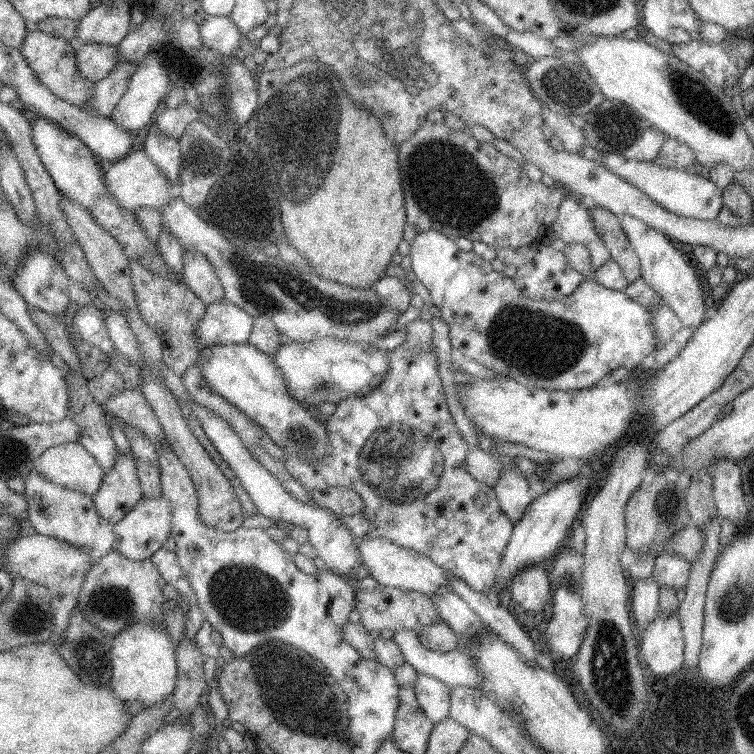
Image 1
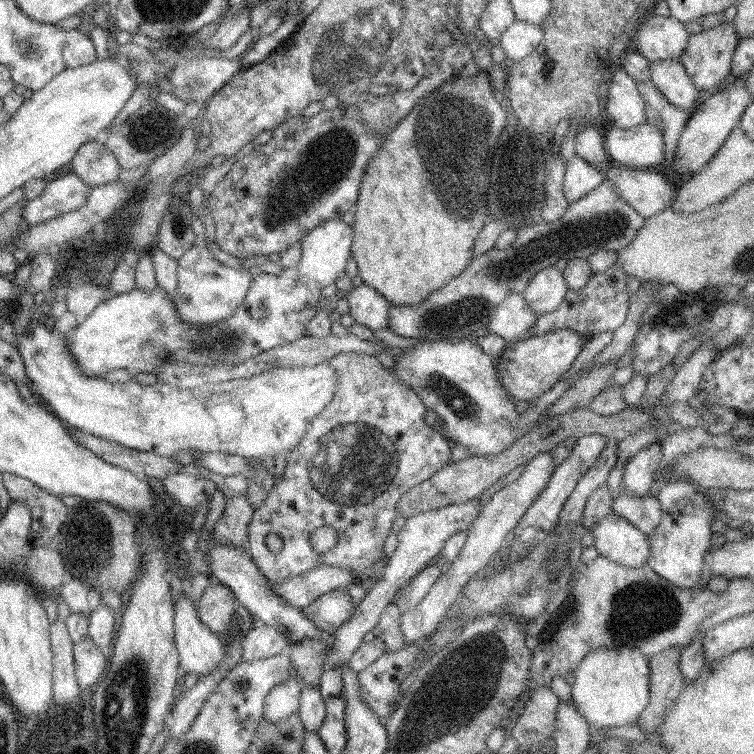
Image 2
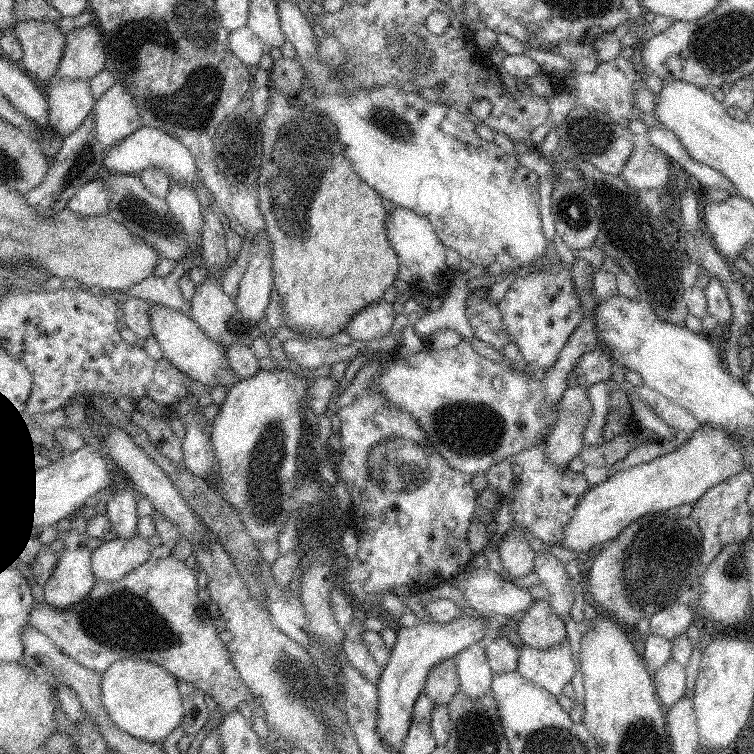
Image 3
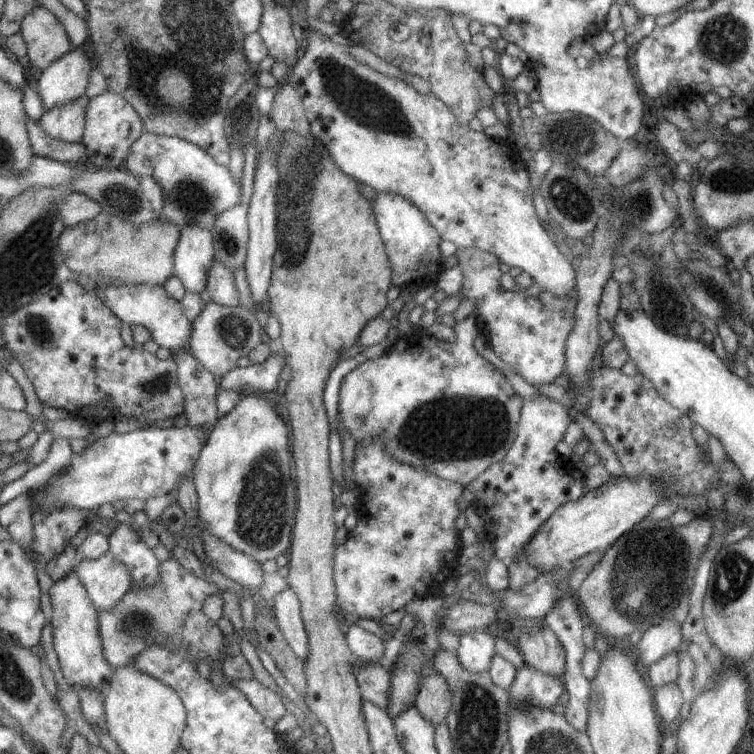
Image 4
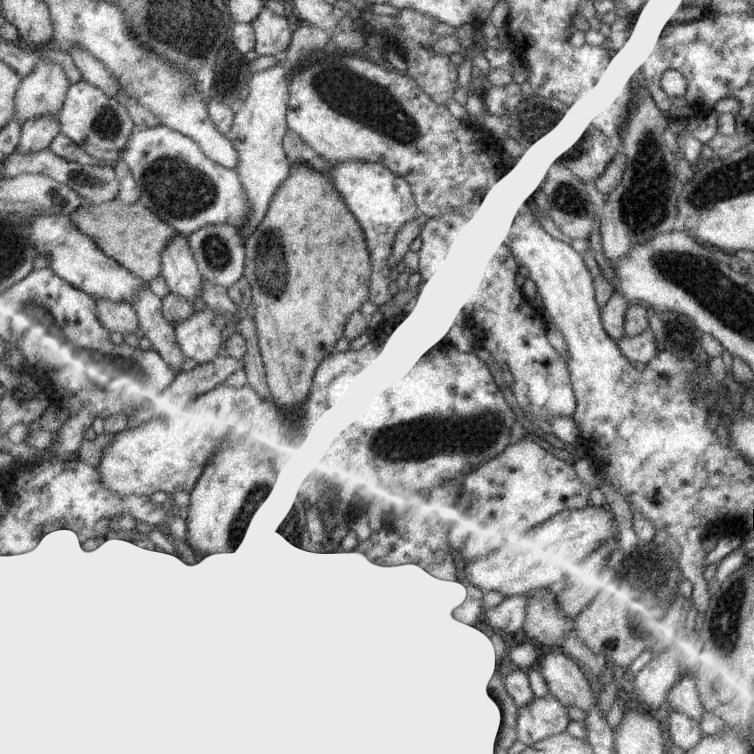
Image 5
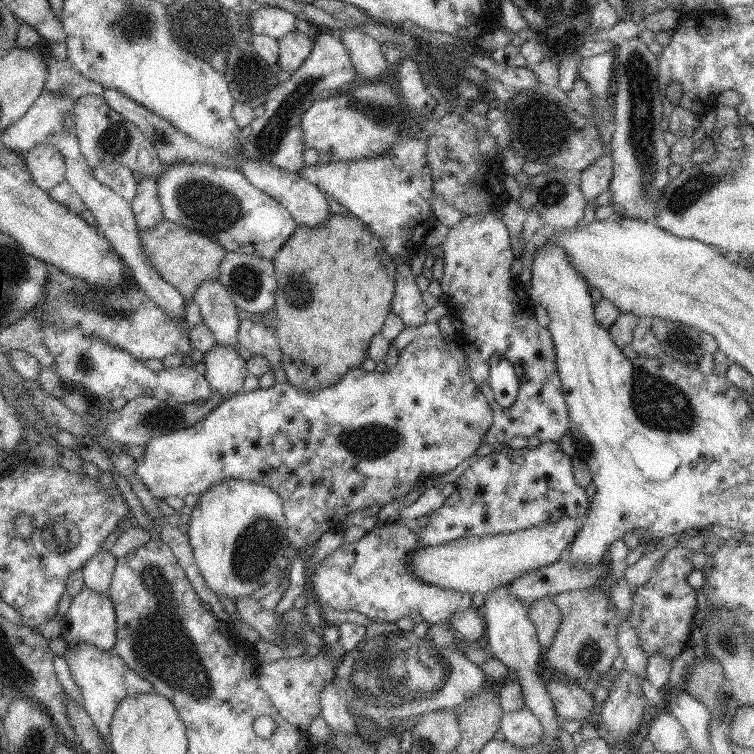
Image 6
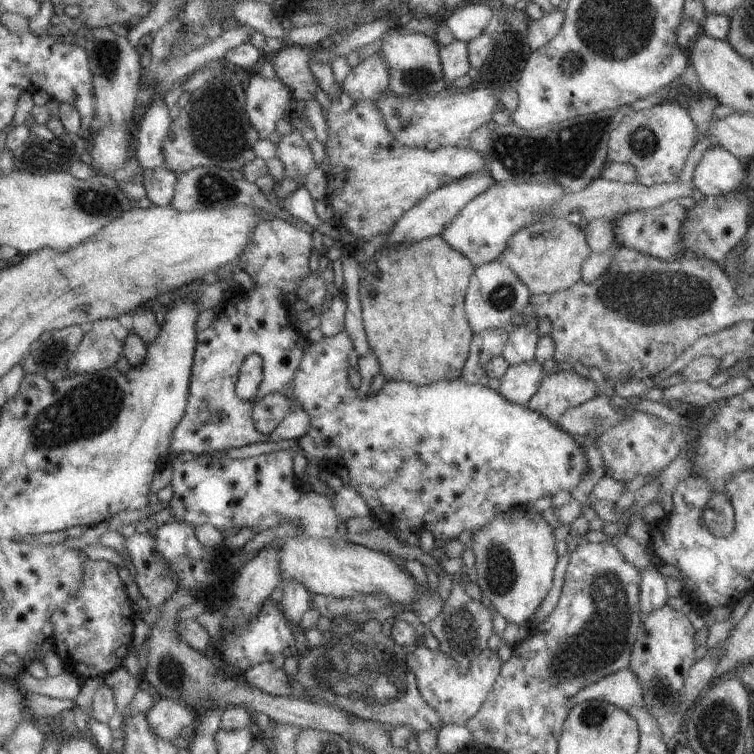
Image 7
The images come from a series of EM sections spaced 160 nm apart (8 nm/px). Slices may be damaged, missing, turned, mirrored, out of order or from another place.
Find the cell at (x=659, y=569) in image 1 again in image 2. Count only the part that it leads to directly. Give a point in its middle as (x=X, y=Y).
(x=80, y=597)

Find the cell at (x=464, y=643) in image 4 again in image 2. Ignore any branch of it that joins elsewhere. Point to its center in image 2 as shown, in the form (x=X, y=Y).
(x=284, y=700)

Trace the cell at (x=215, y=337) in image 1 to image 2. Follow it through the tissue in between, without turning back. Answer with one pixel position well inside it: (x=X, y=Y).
(x=514, y=318)

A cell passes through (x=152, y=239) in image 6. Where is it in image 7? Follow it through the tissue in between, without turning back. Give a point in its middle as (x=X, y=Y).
(x=547, y=255)

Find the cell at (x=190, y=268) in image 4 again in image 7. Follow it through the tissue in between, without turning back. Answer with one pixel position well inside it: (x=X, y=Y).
(x=520, y=347)

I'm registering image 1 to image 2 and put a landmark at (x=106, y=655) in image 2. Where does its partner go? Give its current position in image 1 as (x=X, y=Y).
(x=647, y=655)

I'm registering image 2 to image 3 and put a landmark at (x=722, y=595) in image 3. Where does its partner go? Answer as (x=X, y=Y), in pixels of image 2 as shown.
(x=31, y=595)

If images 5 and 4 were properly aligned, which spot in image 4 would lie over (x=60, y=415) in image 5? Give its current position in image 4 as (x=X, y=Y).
(x=64, y=420)

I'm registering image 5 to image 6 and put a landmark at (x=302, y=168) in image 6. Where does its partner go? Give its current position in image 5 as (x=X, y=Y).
(x=283, y=155)

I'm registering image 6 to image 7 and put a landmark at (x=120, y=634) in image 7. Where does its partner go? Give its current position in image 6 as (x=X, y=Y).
(x=633, y=634)

